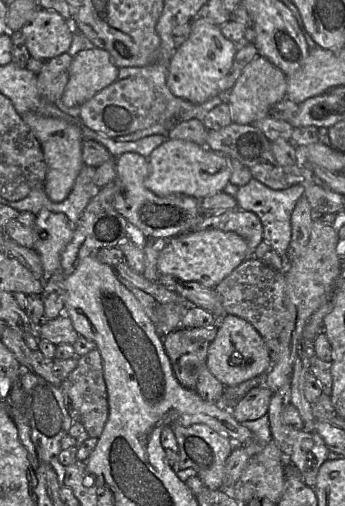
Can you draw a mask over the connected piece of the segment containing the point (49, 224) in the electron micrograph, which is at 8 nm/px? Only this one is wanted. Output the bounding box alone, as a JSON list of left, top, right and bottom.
[34,209,76,281]

